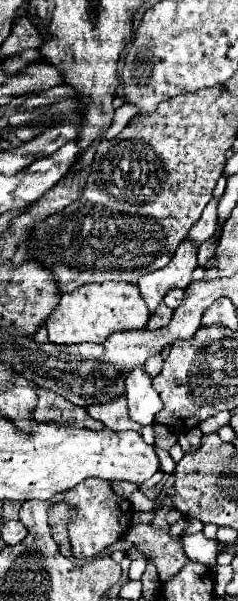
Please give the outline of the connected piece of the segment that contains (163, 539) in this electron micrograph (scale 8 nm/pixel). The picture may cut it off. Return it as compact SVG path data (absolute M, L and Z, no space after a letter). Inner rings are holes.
M134 525L130 531L118 539L114 545L110 545L104 553L112 551L128 551L130 547L136 547L142 551L150 561L156 563L160 581L170 579L180 571L182 565L188 563L188 557L182 551L180 539L174 539L168 535L168 531L154 529L152 525Z

